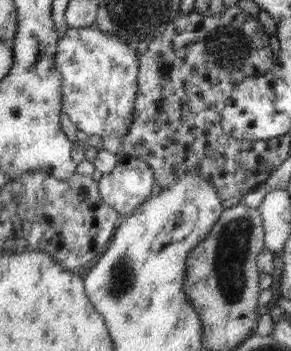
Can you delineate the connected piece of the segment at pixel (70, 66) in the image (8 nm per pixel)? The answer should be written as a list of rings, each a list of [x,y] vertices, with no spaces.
[[[97,26],[68,28],[58,43],[56,67],[64,86],[63,113],[87,135],[126,135],[137,93],[138,51]]]

